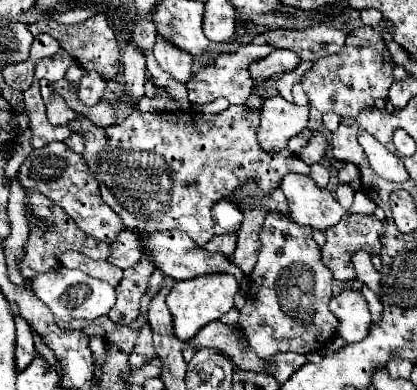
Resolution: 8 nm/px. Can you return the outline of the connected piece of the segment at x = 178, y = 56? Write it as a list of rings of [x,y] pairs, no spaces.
[[[162,36],[156,38],[152,52],[154,52],[154,58],[158,60],[160,68],[164,72],[168,72],[176,82],[188,84],[188,80],[192,80],[194,72],[192,72],[192,56],[190,54],[180,52],[176,46],[168,44]]]

